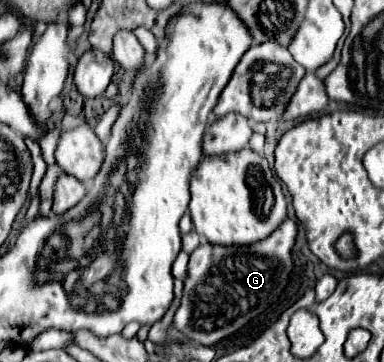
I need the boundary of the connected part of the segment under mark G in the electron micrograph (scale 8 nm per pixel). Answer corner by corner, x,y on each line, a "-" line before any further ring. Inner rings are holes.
285,219
265,241
253,245
199,245
189,257
189,273
179,309
173,315
173,327
199,345
215,345
263,313
287,285
295,235
295,221

